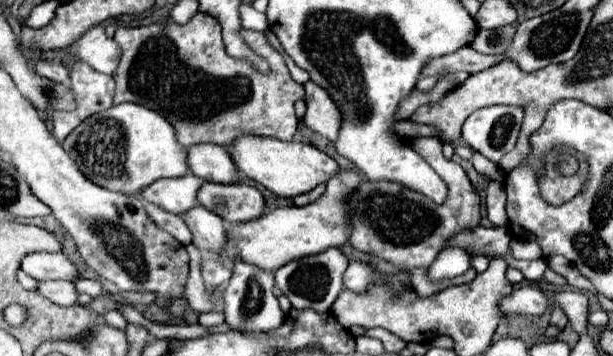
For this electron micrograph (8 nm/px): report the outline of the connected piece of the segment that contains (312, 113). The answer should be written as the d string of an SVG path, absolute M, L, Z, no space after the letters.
M311 80L303 84L305 86L305 102L307 102L307 112L303 122L325 136L327 140L337 140L339 130L341 130L341 110L337 104L333 104L331 96L323 92L319 84L313 84Z

